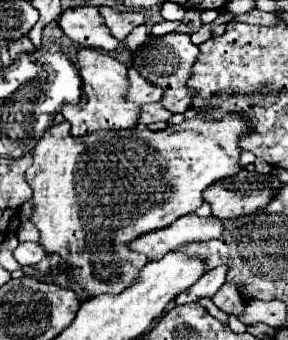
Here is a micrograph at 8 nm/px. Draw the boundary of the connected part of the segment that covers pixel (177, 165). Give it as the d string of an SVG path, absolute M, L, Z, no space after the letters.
M225 114L225 116L223 116L221 120L217 120L217 122L207 122L203 116L195 116L193 120L185 120L185 122L177 124L177 126L167 126L167 128L161 130L161 132L151 132L151 130L147 130L147 128L131 128L131 130L93 132L93 134L87 134L87 136L71 136L67 122L57 124L57 126L51 126L51 128L45 132L45 136L39 140L39 144L35 146L35 152L33 152L33 166L27 170L27 182L29 182L31 188L33 188L33 214L31 214L29 218L21 217L20 220L21 222L30 220L39 228L39 234L41 234L39 244L43 246L45 254L47 254L47 256L57 254L57 256L61 258L59 262L61 262L61 264L67 264L69 270L63 272L63 270L59 270L59 268L51 268L51 270L47 270L47 272L39 272L39 270L35 270L33 266L27 266L27 268L23 268L25 274L29 274L29 276L35 276L35 274L39 274L39 276L65 274L65 276L69 276L69 278L73 278L73 280L77 282L77 288L71 288L71 290L73 290L73 292L77 292L77 290L89 290L89 298L93 298L95 294L119 294L119 292L123 292L123 288L129 288L129 286L137 280L141 268L149 262L147 256L135 254L127 244L131 244L135 238L139 238L139 236L143 236L143 234L149 234L149 232L167 228L169 224L173 224L177 218L181 218L181 216L185 216L185 214L193 214L193 212L203 204L203 202L201 202L201 192L203 192L207 186L211 186L215 180L221 180L221 178L227 178L227 176L237 174L237 172L241 170L239 164L237 164L239 154L241 154L237 142L239 142L239 136L243 136L243 134L247 134L247 132L249 132L247 120L241 118L241 116L237 116L237 114Z

